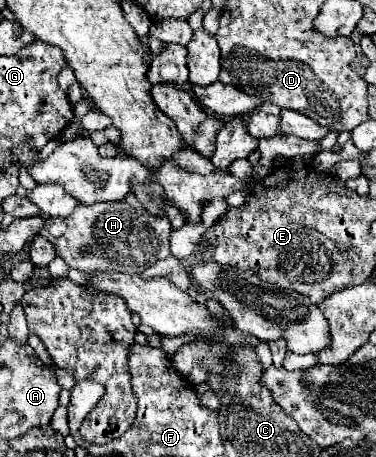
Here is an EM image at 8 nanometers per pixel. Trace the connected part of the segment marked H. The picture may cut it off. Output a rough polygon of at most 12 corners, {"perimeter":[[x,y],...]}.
{"perimeter":[[79,204],[39,234],[87,274],[141,274],[171,254],[169,218]]}

